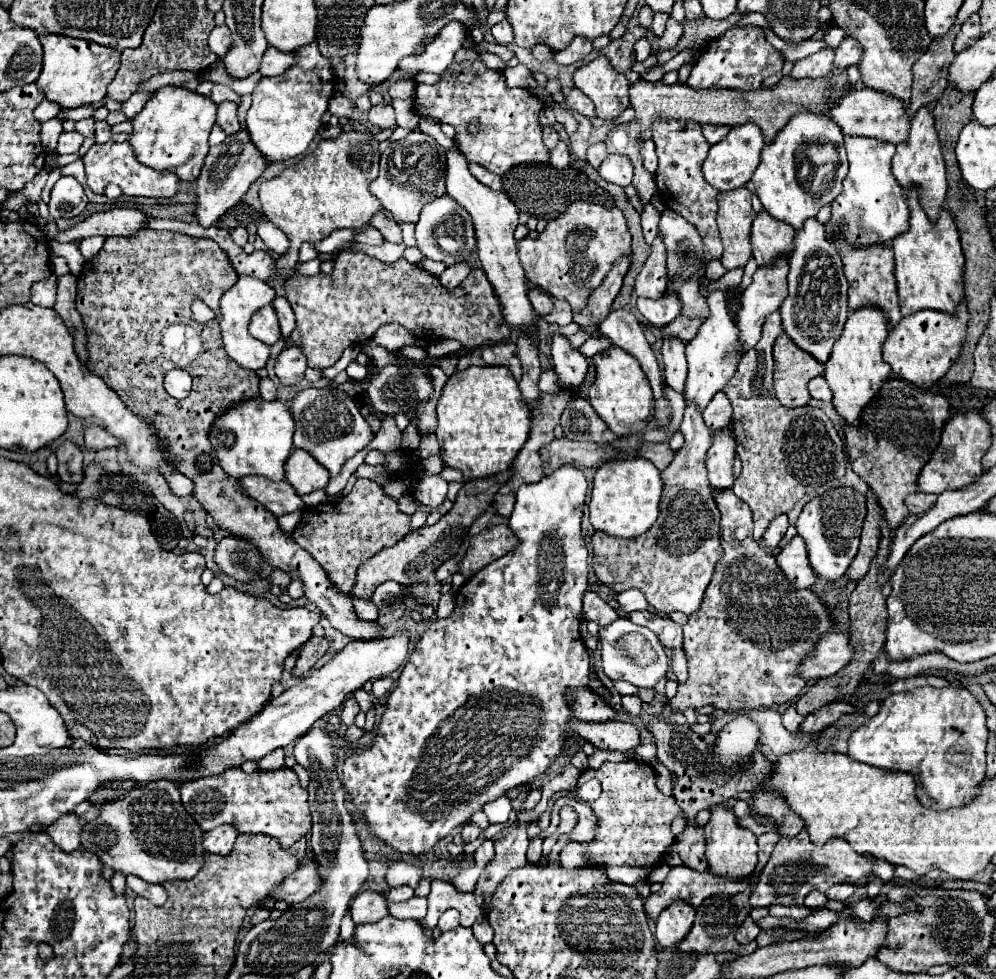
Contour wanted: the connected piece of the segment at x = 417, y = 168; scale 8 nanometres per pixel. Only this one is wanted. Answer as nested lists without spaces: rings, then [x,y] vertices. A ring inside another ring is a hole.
[[[412,132],[402,140],[390,142],[382,152],[380,174],[370,184],[370,192],[382,202],[396,222],[416,224],[420,210],[428,202],[446,194],[446,150],[424,132]]]

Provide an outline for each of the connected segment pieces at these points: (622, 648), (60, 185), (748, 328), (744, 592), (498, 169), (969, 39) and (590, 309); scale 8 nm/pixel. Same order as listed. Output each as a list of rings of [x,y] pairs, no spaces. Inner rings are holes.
[[[618,618],[612,626],[600,630],[602,670],[610,680],[626,680],[638,688],[654,688],[666,676],[670,658],[656,640],[654,632],[644,626],[632,624],[628,618]]]
[[[62,176],[52,188],[48,208],[50,208],[50,214],[58,220],[58,218],[80,216],[82,210],[86,208],[86,204],[88,204],[88,198],[86,198],[80,182],[72,176]]]
[[[780,260],[780,264],[776,264],[776,268],[758,268],[758,272],[752,278],[752,284],[742,294],[742,308],[736,314],[736,328],[738,328],[738,340],[740,340],[740,344],[744,344],[744,352],[752,350],[756,346],[756,342],[760,340],[764,316],[778,310],[780,304],[784,302],[784,298],[788,294],[786,276],[788,276],[788,260]]]
[[[732,490],[720,494],[714,492],[714,500],[722,514],[720,542],[724,554],[716,564],[702,606],[698,612],[690,614],[688,622],[682,626],[682,648],[688,660],[688,680],[678,686],[678,694],[670,700],[668,706],[686,710],[688,706],[700,708],[710,704],[720,710],[736,712],[786,704],[800,696],[806,688],[808,680],[800,676],[798,666],[814,652],[812,648],[816,646],[816,640],[832,632],[832,614],[814,590],[794,588],[794,584],[782,574],[776,558],[752,538],[752,512],[744,502],[738,500],[738,496],[732,494]]]
[[[482,60],[452,62],[444,78],[436,84],[418,84],[414,110],[424,118],[452,124],[456,128],[456,146],[466,160],[494,174],[504,174],[516,164],[548,160],[548,150],[542,144],[542,128],[538,124],[542,102],[528,88],[508,88],[504,74],[490,70]],[[472,118],[480,120],[480,130],[474,136],[466,130]]]
[[[972,14],[960,28],[958,36],[956,36],[956,42],[954,42],[954,52],[960,52],[964,50],[966,46],[970,46],[972,42],[976,42],[980,38],[980,16],[978,14]]]
[[[626,254],[620,260],[616,260],[614,268],[608,272],[608,276],[604,278],[604,282],[590,294],[584,312],[574,314],[574,322],[578,326],[582,326],[584,332],[588,332],[590,336],[596,336],[598,324],[608,316],[610,306],[612,306],[614,298],[618,296],[618,292],[622,288],[624,274],[630,268],[630,258],[632,258],[632,254]]]

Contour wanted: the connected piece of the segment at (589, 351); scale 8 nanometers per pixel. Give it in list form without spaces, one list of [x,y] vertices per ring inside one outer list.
[[[598,336],[598,338],[588,338],[588,340],[582,344],[580,352],[582,352],[584,356],[592,358],[592,356],[596,356],[598,352],[602,352],[602,350],[608,350],[610,346],[612,346],[612,342],[610,342],[608,338],[604,338],[604,336]]]

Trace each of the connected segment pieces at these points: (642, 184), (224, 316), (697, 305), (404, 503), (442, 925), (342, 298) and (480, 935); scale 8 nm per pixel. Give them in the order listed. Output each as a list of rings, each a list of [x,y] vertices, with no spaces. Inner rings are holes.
[[[846,70],[838,74],[828,74],[824,78],[804,78],[804,80],[794,80],[790,76],[784,76],[776,86],[764,88],[764,90],[752,90],[752,92],[740,92],[740,90],[692,90],[686,84],[672,84],[666,86],[662,82],[644,82],[638,80],[636,84],[630,86],[630,106],[636,112],[636,118],[628,124],[618,124],[606,138],[606,146],[610,154],[620,154],[630,158],[634,166],[634,180],[632,186],[636,188],[636,196],[640,202],[646,206],[656,192],[656,182],[650,172],[640,164],[640,144],[650,138],[652,130],[652,120],[656,114],[664,114],[674,120],[682,118],[692,118],[698,124],[722,124],[722,126],[736,126],[742,124],[744,120],[752,120],[760,126],[766,142],[772,142],[774,136],[780,132],[780,128],[800,112],[800,108],[806,108],[812,114],[828,114],[830,108],[838,104],[838,100],[852,88],[848,82]]]
[[[240,276],[238,282],[222,296],[220,300],[220,316],[218,316],[218,324],[220,324],[220,332],[222,332],[222,340],[224,340],[224,348],[228,352],[228,356],[238,362],[242,368],[250,368],[250,370],[258,370],[264,368],[268,358],[270,358],[270,346],[252,338],[248,332],[248,324],[250,318],[256,310],[260,310],[260,306],[268,304],[274,300],[274,292],[272,288],[252,276]]]
[[[668,278],[666,292],[678,296],[678,300],[682,302],[682,312],[680,312],[682,316],[700,318],[700,320],[706,320],[710,316],[706,298],[700,294],[700,282],[696,278],[692,278],[692,280]]]
[[[411,494],[403,495],[398,500],[398,503],[399,510],[408,515],[412,515],[417,510],[418,506],[421,505],[420,502],[418,502],[418,500],[416,500]]]
[[[446,910],[446,912],[440,916],[440,920],[438,920],[438,928],[440,928],[442,932],[452,930],[452,928],[456,928],[456,926],[460,926],[460,922],[458,922],[458,912],[456,912],[456,910]]]
[[[350,248],[342,250],[338,258],[360,258],[360,280],[348,284],[346,278],[336,280],[334,272],[328,276],[320,272],[316,276],[296,274],[286,284],[286,298],[296,314],[296,328],[288,338],[288,346],[302,348],[308,368],[322,370],[332,366],[348,346],[368,342],[380,326],[390,322],[402,324],[418,334],[420,340],[436,342],[454,338],[466,348],[500,342],[512,332],[498,312],[498,300],[482,268],[474,268],[474,272],[470,272],[466,278],[466,292],[462,288],[444,292],[438,278],[404,258],[386,266],[384,262]]]
[[[484,915],[480,916],[473,924],[472,931],[482,945],[492,942],[494,932]]]

